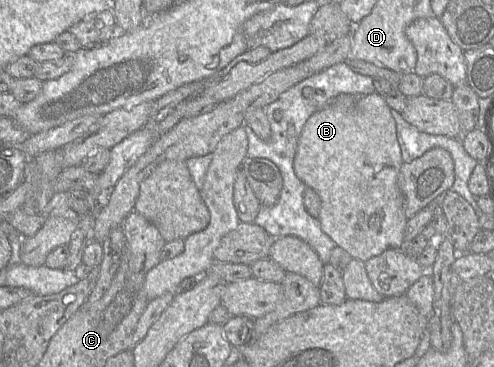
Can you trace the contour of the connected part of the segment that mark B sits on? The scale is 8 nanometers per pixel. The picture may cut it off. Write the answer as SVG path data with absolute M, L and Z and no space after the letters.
M341 93L329 104L314 112L306 121L297 143L293 161L296 176L321 199L318 216L322 231L348 253L363 262L388 249L402 247L407 217L404 199L398 186L398 175L403 163L396 132L384 97L371 94Z

